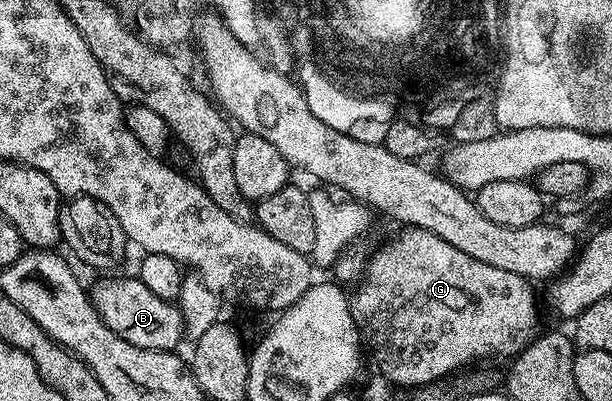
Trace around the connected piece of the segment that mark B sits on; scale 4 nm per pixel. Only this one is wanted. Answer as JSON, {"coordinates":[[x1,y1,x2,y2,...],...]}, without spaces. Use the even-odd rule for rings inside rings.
{"coordinates":[[114,276,99,277,102,279,88,290,90,303,102,318,103,325,116,332,116,336,128,340,128,344,136,344,136,348,177,351,178,340,181,340,184,332,181,309,174,302,165,302,160,300,160,296,152,296,152,292,144,288,137,276,110,277]]}

